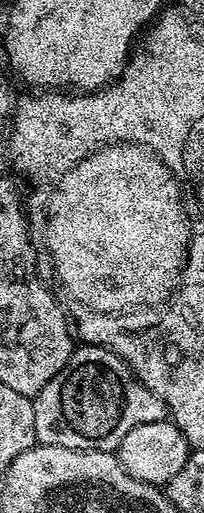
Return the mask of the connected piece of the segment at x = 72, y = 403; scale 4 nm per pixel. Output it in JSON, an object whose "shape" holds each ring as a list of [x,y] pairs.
{"shape":[[[86,344],[74,351],[71,359],[32,397],[35,410],[35,434],[42,444],[54,444],[64,448],[78,448],[92,452],[113,452],[127,438],[134,426],[166,419],[165,404],[143,382],[139,382],[133,371],[111,350]]]}

